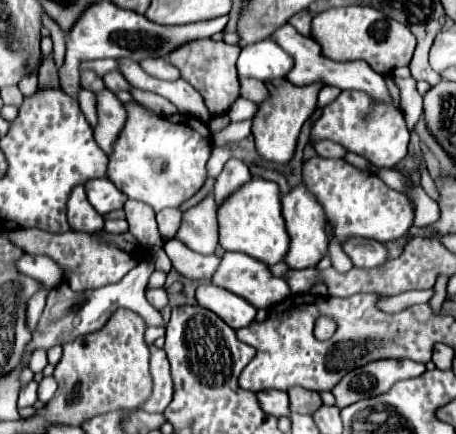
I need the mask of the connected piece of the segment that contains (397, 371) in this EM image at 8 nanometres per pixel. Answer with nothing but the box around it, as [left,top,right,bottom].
[332,361,426,409]

